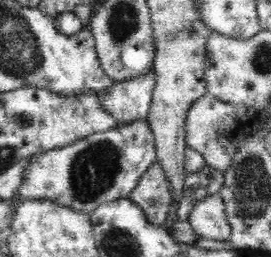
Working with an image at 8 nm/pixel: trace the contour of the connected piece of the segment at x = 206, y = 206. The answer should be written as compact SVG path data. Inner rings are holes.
M220 192L197 202L187 220L199 238L226 241L231 237L225 201Z

